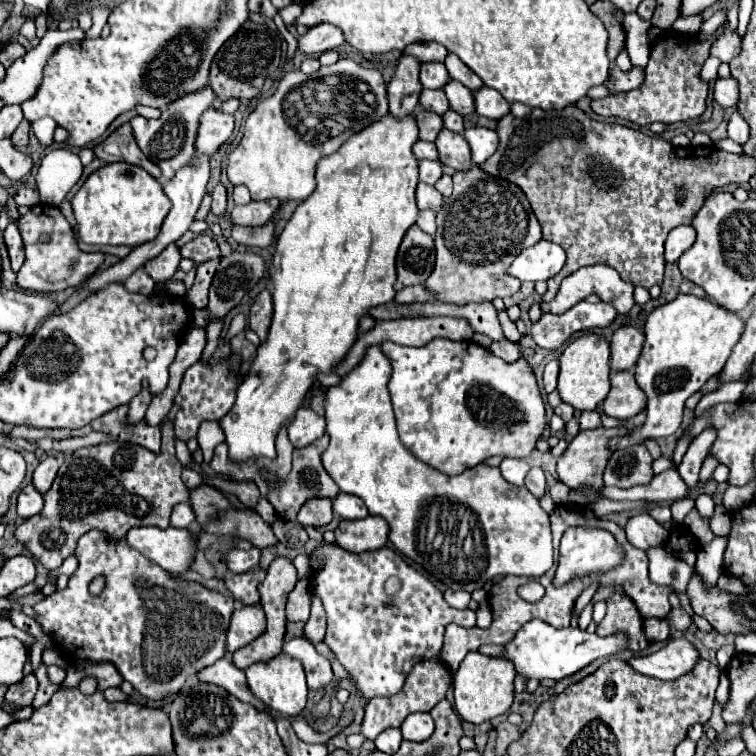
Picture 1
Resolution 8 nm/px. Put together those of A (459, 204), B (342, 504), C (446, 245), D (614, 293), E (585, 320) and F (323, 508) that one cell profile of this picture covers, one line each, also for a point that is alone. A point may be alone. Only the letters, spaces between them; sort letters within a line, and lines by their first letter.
A C
B
D
E
F

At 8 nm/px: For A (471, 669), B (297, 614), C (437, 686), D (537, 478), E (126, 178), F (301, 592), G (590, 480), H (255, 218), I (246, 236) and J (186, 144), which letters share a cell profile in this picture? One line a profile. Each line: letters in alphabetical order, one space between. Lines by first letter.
A
B F
C
D
E
G
H
I
J

